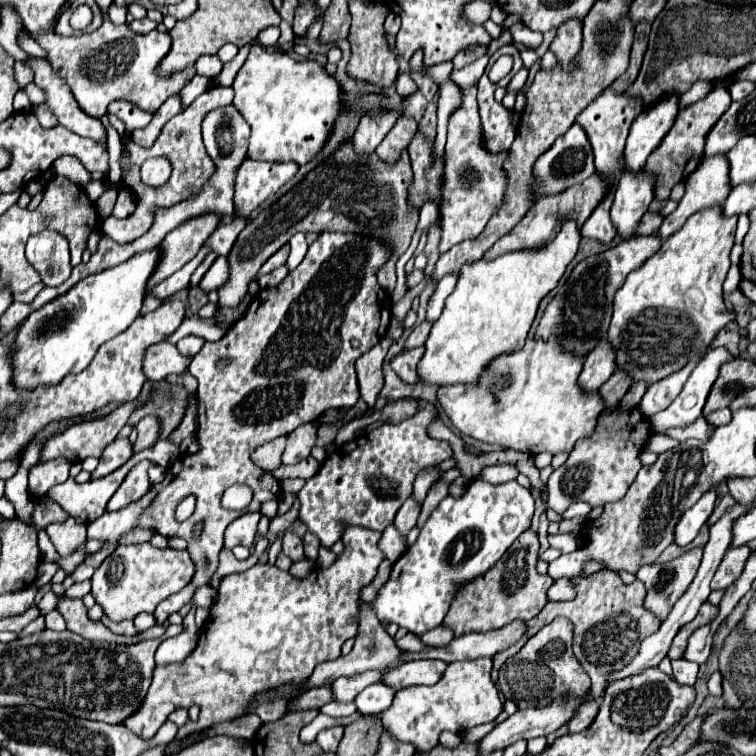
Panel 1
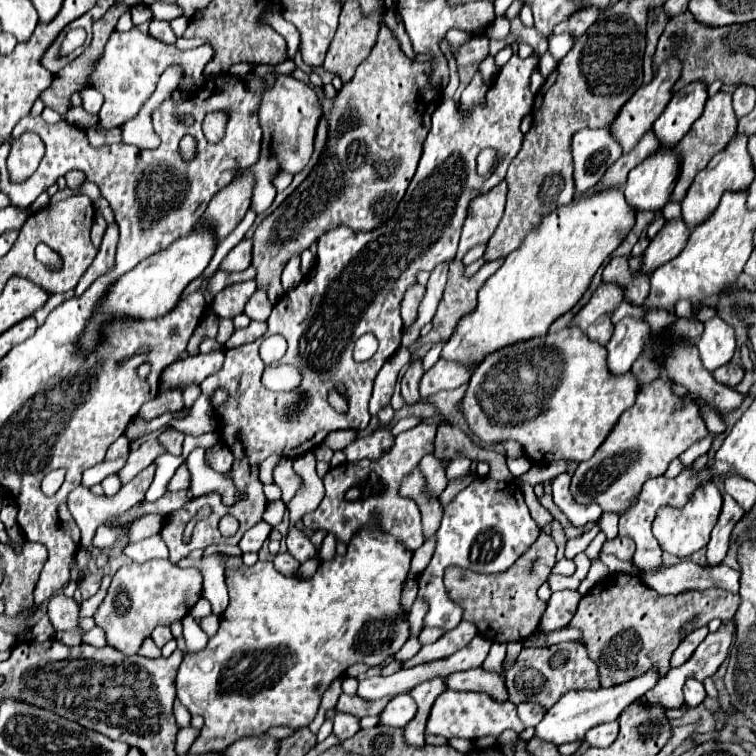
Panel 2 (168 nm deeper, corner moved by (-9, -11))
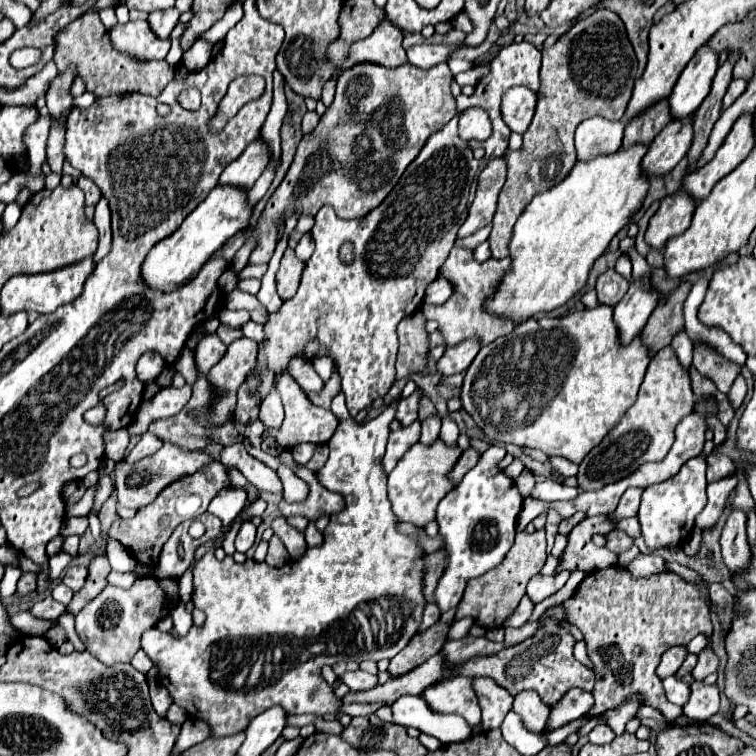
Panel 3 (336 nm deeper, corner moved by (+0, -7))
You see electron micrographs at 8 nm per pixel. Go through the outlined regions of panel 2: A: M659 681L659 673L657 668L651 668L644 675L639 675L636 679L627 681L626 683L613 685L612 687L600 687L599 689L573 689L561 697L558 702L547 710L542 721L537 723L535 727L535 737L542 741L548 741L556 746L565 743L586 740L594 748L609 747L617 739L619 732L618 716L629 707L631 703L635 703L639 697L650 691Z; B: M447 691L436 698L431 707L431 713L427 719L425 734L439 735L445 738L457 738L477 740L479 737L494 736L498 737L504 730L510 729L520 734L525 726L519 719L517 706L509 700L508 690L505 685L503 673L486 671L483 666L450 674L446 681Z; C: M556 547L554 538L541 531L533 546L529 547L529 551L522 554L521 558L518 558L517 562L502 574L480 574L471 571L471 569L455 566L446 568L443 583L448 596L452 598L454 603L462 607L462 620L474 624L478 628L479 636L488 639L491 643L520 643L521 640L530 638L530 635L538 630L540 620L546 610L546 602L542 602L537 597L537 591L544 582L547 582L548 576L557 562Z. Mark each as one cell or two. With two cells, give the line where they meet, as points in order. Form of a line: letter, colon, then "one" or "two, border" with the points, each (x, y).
A: two, border (616, 721), (609, 720), (593, 726), (583, 736), (584, 738)
B: two, border (447, 689), (486, 692), (498, 701), (509, 700)
C: one

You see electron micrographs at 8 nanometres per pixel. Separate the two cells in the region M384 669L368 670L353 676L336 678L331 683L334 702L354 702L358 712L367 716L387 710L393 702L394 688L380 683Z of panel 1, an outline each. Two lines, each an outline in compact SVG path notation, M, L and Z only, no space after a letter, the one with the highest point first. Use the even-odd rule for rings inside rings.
M384 669L368 670L353 676L336 678L331 683L332 697L334 702L354 702L357 693L371 684L380 682Z
M376 682L357 693L355 707L367 716L379 714L391 706L395 691L389 685Z

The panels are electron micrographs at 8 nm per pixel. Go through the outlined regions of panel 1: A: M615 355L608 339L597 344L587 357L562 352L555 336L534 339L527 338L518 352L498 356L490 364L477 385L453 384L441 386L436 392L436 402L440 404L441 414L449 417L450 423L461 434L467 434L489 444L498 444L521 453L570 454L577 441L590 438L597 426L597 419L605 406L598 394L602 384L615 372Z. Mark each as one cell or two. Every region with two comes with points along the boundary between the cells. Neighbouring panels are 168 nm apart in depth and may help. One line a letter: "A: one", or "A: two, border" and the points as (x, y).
A: two, border (584, 358), (577, 376), (578, 387), (586, 393), (597, 392)

